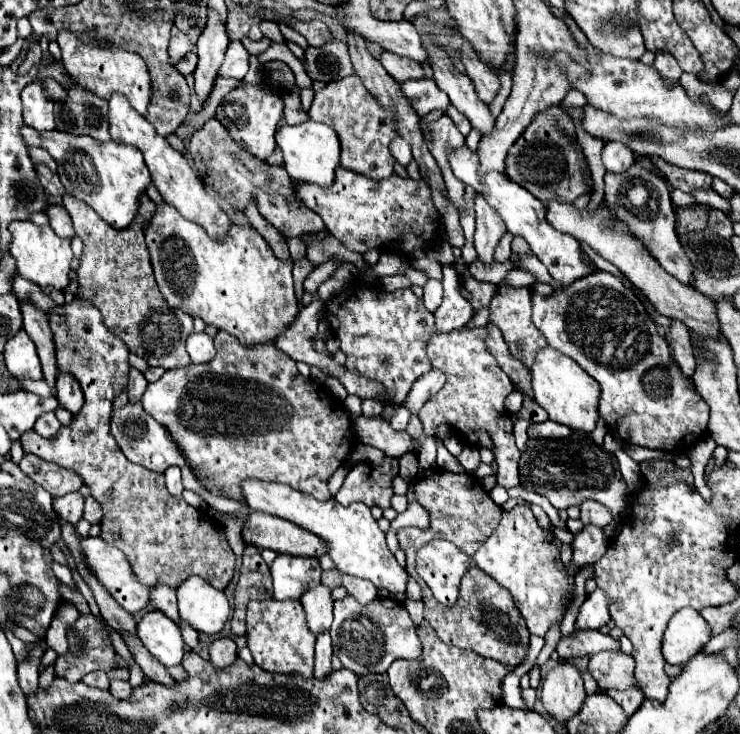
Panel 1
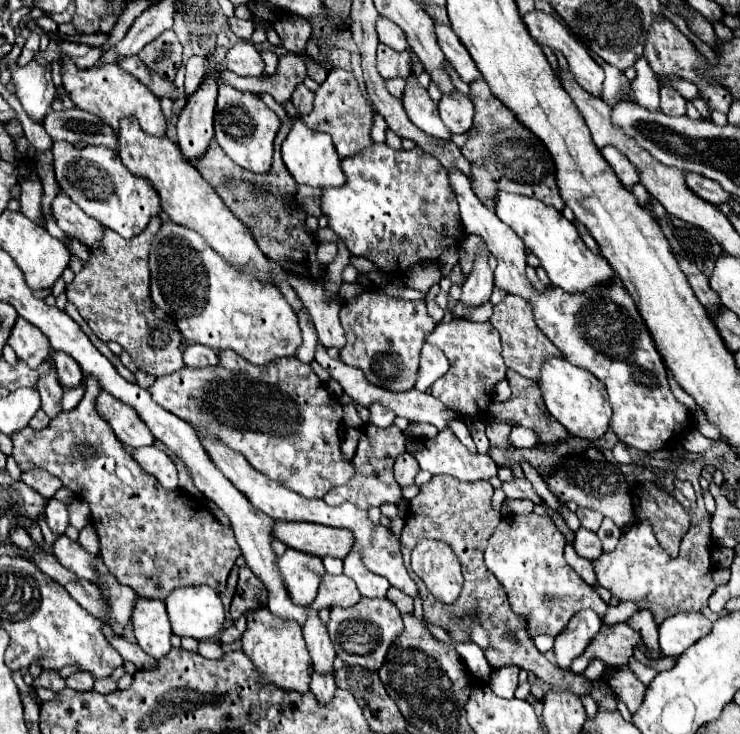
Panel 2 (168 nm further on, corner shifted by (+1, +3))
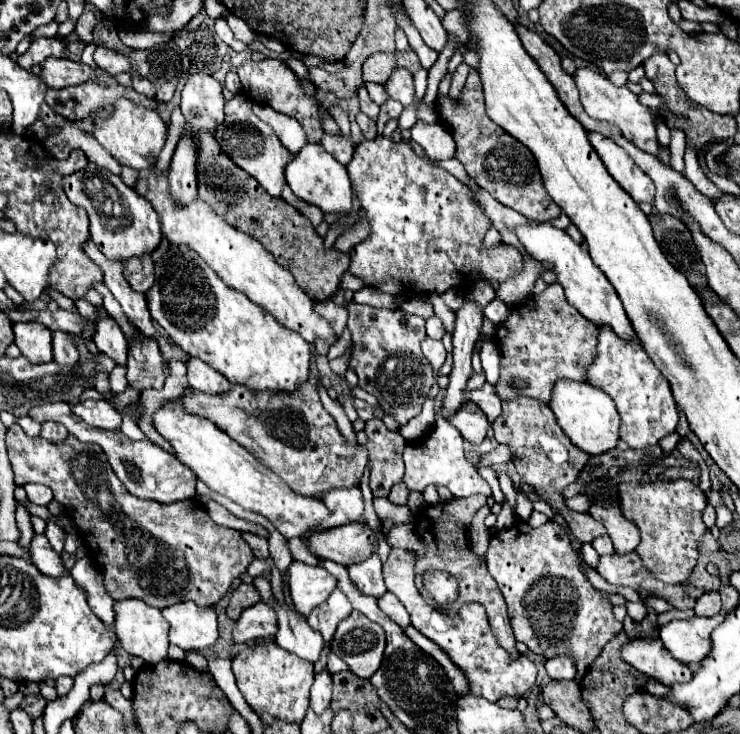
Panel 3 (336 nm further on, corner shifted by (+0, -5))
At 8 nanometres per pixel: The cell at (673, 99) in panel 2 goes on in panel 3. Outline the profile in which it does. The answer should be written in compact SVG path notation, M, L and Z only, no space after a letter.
M672 132L670 142L670 166L684 176L684 152L686 152L686 140L682 132Z

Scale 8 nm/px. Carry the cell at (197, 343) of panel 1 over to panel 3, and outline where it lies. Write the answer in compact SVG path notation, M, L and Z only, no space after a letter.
M190 360L188 362L188 384L190 388L204 392L204 394L224 394L230 390L230 382L220 376L214 368L208 368L202 360Z

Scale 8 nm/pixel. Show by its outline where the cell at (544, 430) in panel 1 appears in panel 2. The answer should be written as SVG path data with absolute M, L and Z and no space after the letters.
M513 426L509 440L515 448L535 448L539 444L537 432L533 432L531 428L525 428L525 426Z

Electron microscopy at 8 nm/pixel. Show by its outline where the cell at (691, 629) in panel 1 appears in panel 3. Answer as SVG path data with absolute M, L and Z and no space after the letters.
M722 614L712 618L694 616L688 620L670 620L668 624L660 626L660 640L676 660L684 664L700 662L712 650L710 634L722 620Z

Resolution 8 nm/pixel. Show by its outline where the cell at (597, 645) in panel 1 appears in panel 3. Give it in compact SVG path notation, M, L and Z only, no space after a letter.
M644 638L628 642L622 648L622 658L638 672L656 678L666 686L692 680L692 670L686 664L674 660L674 656L664 648L660 638Z

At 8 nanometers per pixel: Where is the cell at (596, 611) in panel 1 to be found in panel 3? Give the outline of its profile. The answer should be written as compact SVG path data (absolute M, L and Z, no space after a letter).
M558 656L552 660L546 660L544 664L546 674L550 680L574 680L576 676L576 664L568 660L568 656Z

